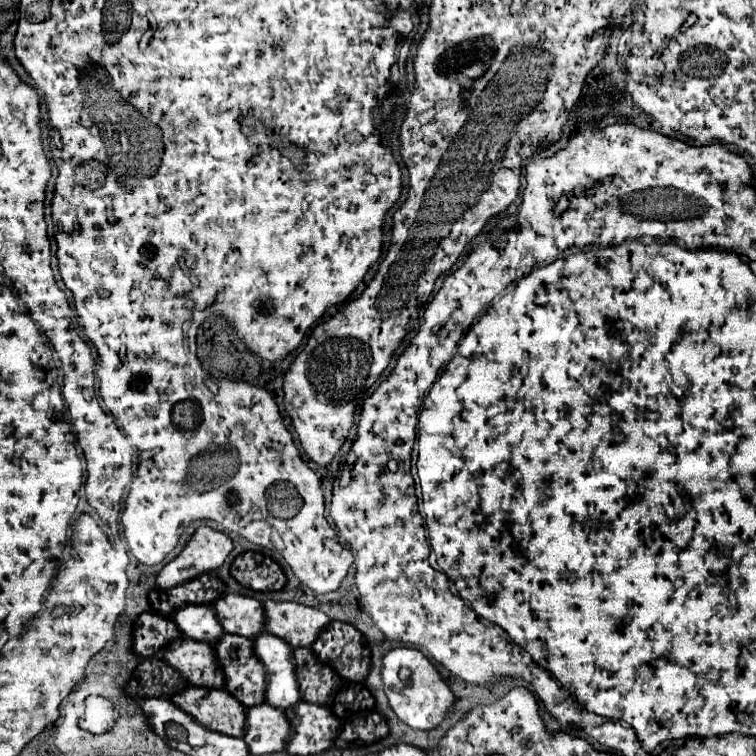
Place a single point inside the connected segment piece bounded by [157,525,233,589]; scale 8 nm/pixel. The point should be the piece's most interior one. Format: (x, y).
(208, 549)

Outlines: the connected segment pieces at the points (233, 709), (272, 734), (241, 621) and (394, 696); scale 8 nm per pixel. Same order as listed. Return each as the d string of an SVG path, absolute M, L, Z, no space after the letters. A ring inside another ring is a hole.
M187 687L173 697L173 703L177 703L183 711L187 711L211 731L243 737L245 705L235 701L235 697L227 693L227 689Z
M267 703L247 709L247 733L243 741L253 755L283 751L291 735L291 723L285 711Z
M225 595L215 601L217 619L227 633L255 637L265 631L265 609L263 603L245 595Z
M393 649L389 653L383 655L383 681L385 681L385 693L389 697L391 709L397 713L397 717L407 723L413 729L421 729L421 731L431 731L437 729L443 719L447 717L447 713L453 709L455 703L455 695L451 693L449 685L443 681L443 677L439 675L439 671L435 669L435 665L417 649ZM401 667L409 667L413 671L411 687L405 687L399 679L399 669Z

